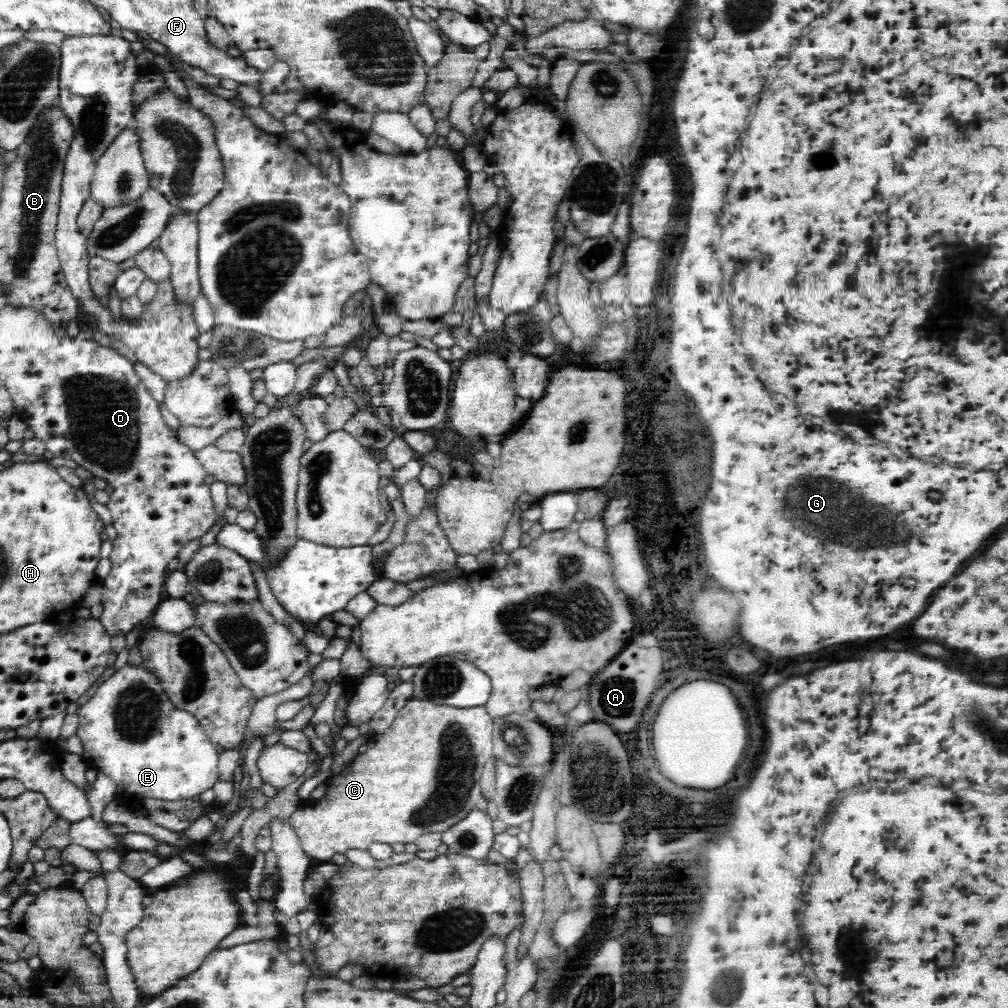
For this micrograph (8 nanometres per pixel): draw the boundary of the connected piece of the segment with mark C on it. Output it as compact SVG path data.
M411 699L398 712L393 724L388 727L383 734L370 736L364 754L358 754L355 760L345 768L340 774L331 775L327 783L327 791L325 795L318 799L308 798L300 802L300 806L289 817L289 824L294 829L294 833L298 836L300 847L306 855L316 863L330 862L332 856L335 854L346 854L350 849L358 849L361 851L368 851L372 842L383 842L384 844L392 844L392 842L400 842L405 844L416 840L422 834L427 832L442 833L454 826L457 822L464 820L468 813L478 804L480 798L479 780L483 775L484 765L488 760L494 758L492 752L492 718L485 710L485 706L477 706L470 708L456 708L455 706L438 705L430 701L422 699Z

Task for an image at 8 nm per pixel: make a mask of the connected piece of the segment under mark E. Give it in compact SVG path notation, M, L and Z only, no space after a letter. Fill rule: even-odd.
M126 664L108 680L101 680L96 690L89 694L90 700L79 708L79 726L75 735L81 741L83 760L116 783L117 795L128 804L142 804L147 798L179 801L198 799L218 779L218 748L207 738L196 718L187 711L174 707L156 675L142 666Z

